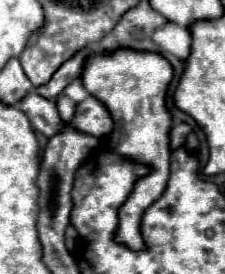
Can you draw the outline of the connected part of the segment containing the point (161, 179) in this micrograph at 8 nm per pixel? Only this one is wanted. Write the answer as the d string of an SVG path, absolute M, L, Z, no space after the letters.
M127 47L101 51L83 69L85 89L99 101L103 101L111 111L111 117L115 119L115 131L111 131L111 135L105 139L105 145L119 155L127 155L129 159L135 159L139 163L153 165L151 175L135 183L131 199L127 199L127 203L119 211L117 239L119 243L127 243L127 247L143 247L143 239L139 239L139 219L143 211L161 197L169 179L171 113L167 109L165 97L171 79L173 67L163 55L153 51L135 51Z

